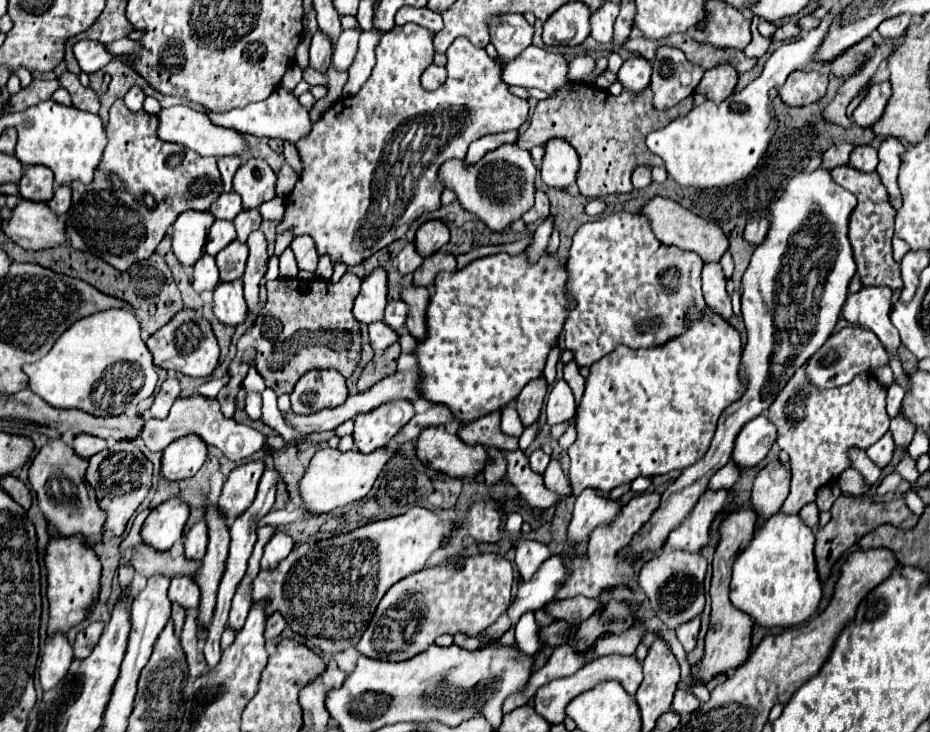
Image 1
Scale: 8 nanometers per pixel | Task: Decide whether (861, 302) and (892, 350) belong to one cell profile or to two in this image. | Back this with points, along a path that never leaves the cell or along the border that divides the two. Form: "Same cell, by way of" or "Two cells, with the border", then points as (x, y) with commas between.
Same cell, by way of (881, 325)

